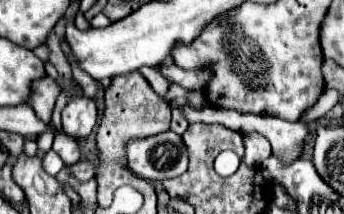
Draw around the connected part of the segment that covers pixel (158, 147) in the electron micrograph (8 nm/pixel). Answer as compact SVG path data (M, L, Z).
M166 131L148 139L128 143L128 167L132 173L150 181L178 177L188 169L188 149L180 135Z

